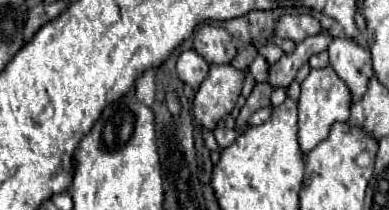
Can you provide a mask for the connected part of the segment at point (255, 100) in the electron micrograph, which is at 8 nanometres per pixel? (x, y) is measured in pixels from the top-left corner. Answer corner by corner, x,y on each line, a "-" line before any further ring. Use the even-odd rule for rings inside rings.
260,83
252,89
250,97
246,99
246,105
240,109
240,115
236,119
236,129
238,133
242,133
246,129
246,123
250,119
250,115
266,105
270,105
270,93
272,93
272,87
268,83

